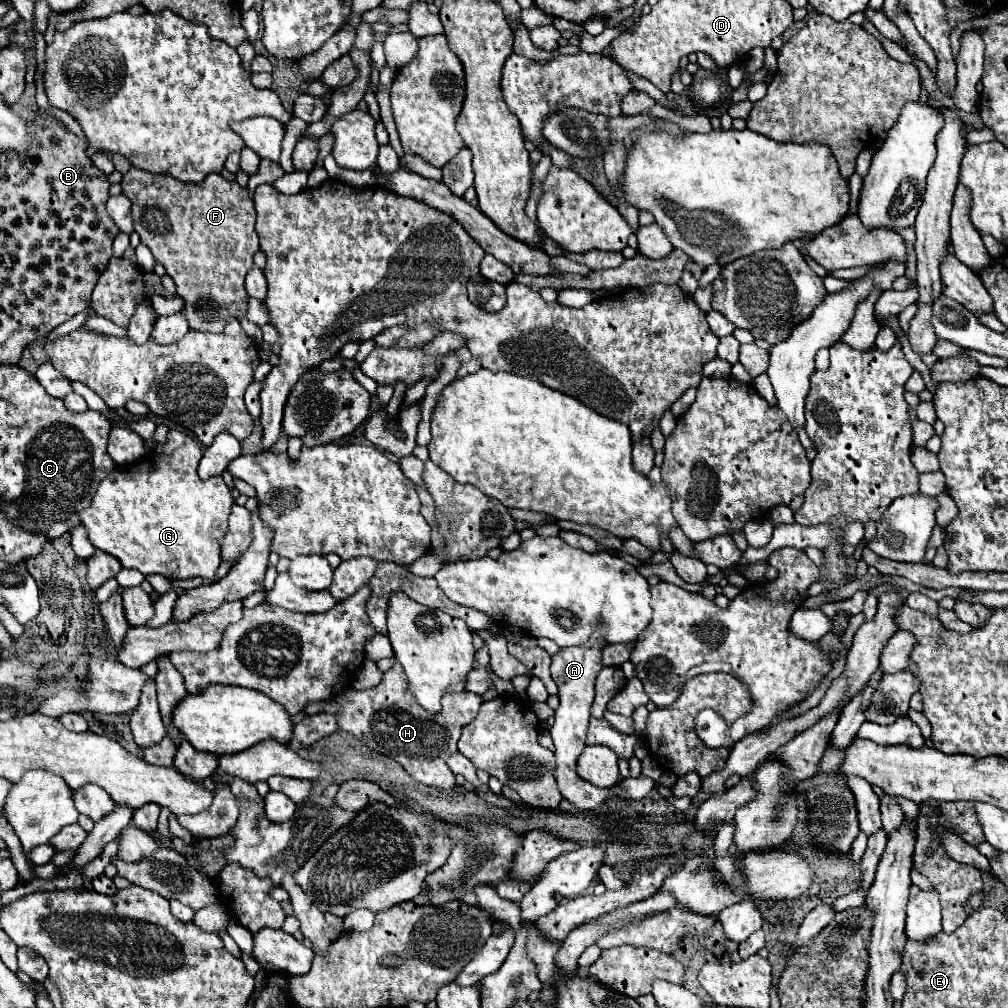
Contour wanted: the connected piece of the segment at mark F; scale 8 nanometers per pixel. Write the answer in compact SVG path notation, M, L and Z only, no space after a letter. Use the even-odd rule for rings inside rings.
M131 167L129 173L125 173L123 181L121 181L121 187L123 187L123 195L131 199L133 207L131 207L131 213L133 213L133 221L135 221L135 231L139 233L141 237L141 243L147 245L153 253L153 257L167 269L167 275L175 281L177 285L177 297L183 299L183 315L189 323L189 329L193 331L207 331L207 333L221 333L223 327L231 321L231 319L239 319L241 315L245 315L247 311L247 301L249 301L249 295L245 291L245 275L249 273L249 269L253 267L253 255L259 251L259 239L257 239L257 233L255 233L255 205L249 197L249 191L247 189L241 189L237 181L227 181L225 177L221 177L219 173L211 173L209 177L205 177L201 183L181 183L169 175L155 175L155 173L149 173L149 171L143 171L143 169L137 169L137 167Z

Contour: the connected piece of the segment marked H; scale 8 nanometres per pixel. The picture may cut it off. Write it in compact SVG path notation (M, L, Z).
M399 663L387 673L377 687L365 691L349 691L345 697L337 701L319 701L309 703L305 707L307 715L315 715L319 711L335 713L337 723L343 731L353 733L359 741L363 741L371 751L381 753L397 761L415 781L437 787L437 789L453 789L455 775L447 767L447 757L457 753L457 741L461 737L461 727L471 723L479 713L483 699L475 693L447 693L441 699L441 711L429 713L421 705L417 705L409 693L407 677Z

